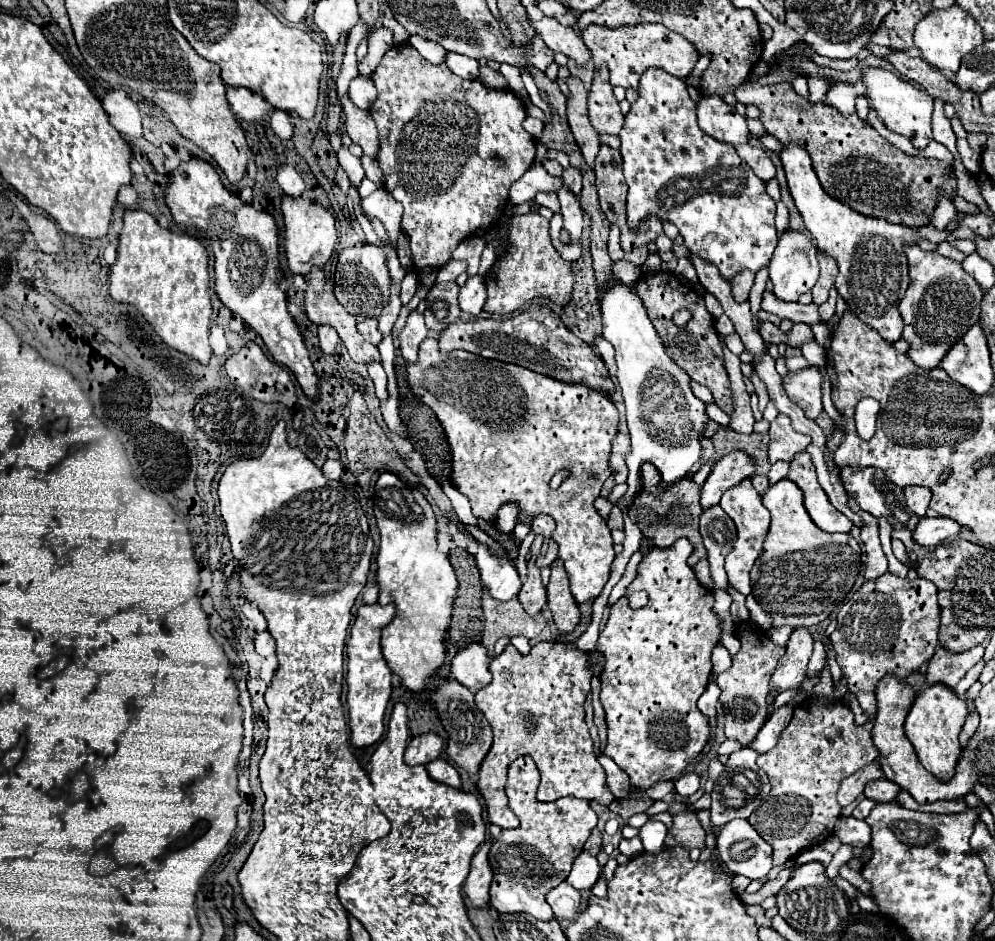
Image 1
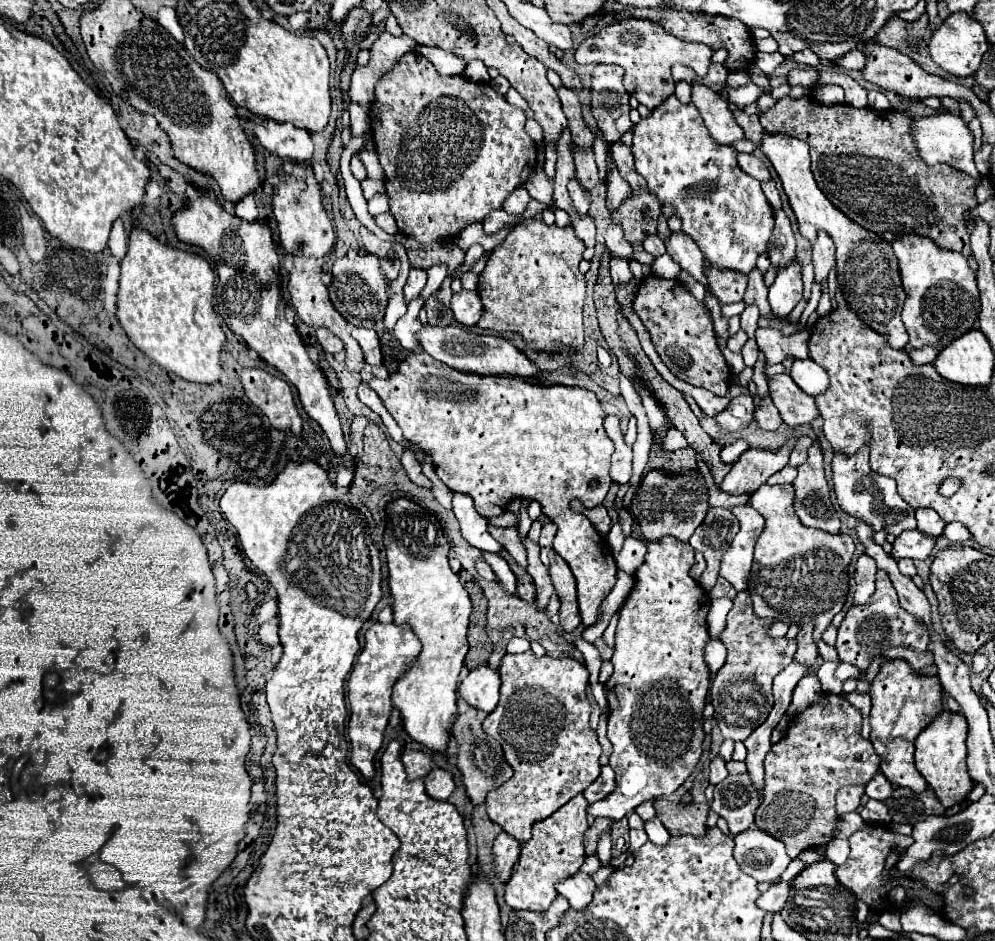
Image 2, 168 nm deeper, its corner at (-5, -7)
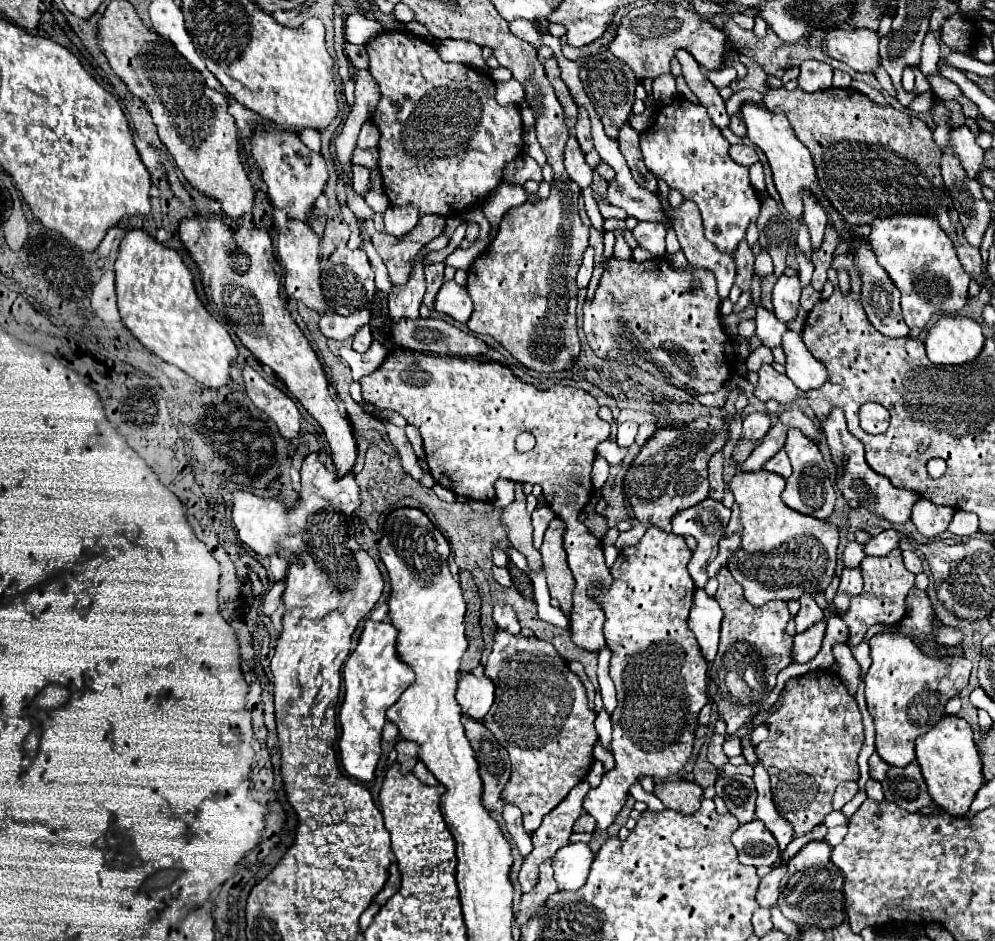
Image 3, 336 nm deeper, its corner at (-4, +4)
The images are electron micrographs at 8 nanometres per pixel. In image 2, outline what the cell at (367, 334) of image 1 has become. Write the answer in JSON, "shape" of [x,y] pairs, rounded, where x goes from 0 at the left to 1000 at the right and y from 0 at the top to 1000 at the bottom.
{"shape":[[[355,349],[353,357],[363,366],[367,374],[367,385],[373,389],[385,389],[385,376],[383,376],[383,363],[377,351],[369,349]]]}

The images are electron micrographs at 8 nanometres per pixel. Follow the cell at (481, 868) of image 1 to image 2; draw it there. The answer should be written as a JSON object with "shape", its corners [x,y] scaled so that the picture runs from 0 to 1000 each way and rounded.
{"shape":[[[504,884],[495,897],[495,916],[497,916],[497,931],[508,937],[514,931],[514,922],[522,912],[524,895],[516,893],[510,884]]]}

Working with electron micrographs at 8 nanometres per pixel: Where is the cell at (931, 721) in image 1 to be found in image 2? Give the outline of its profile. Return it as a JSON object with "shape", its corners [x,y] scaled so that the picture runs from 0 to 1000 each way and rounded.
{"shape":[[[948,755],[940,767],[930,772],[920,786],[920,812],[948,857],[958,857],[972,848],[978,829],[972,820],[972,765],[968,759]]]}

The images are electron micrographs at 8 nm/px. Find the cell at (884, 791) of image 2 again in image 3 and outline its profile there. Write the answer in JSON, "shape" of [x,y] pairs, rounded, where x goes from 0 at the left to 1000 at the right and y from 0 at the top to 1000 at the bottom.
{"shape":[[[878,798],[878,800],[874,802],[874,826],[886,830],[892,817],[894,817],[894,813],[892,813],[892,811]]]}

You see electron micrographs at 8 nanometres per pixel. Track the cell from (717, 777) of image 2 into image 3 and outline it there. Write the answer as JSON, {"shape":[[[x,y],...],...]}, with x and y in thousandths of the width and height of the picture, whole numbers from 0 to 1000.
{"shape":[[[718,779],[716,785],[714,785],[714,792],[712,792],[712,809],[718,815],[728,815],[732,811],[732,804],[728,802],[726,792],[728,792],[728,783],[722,781],[722,779]]]}

